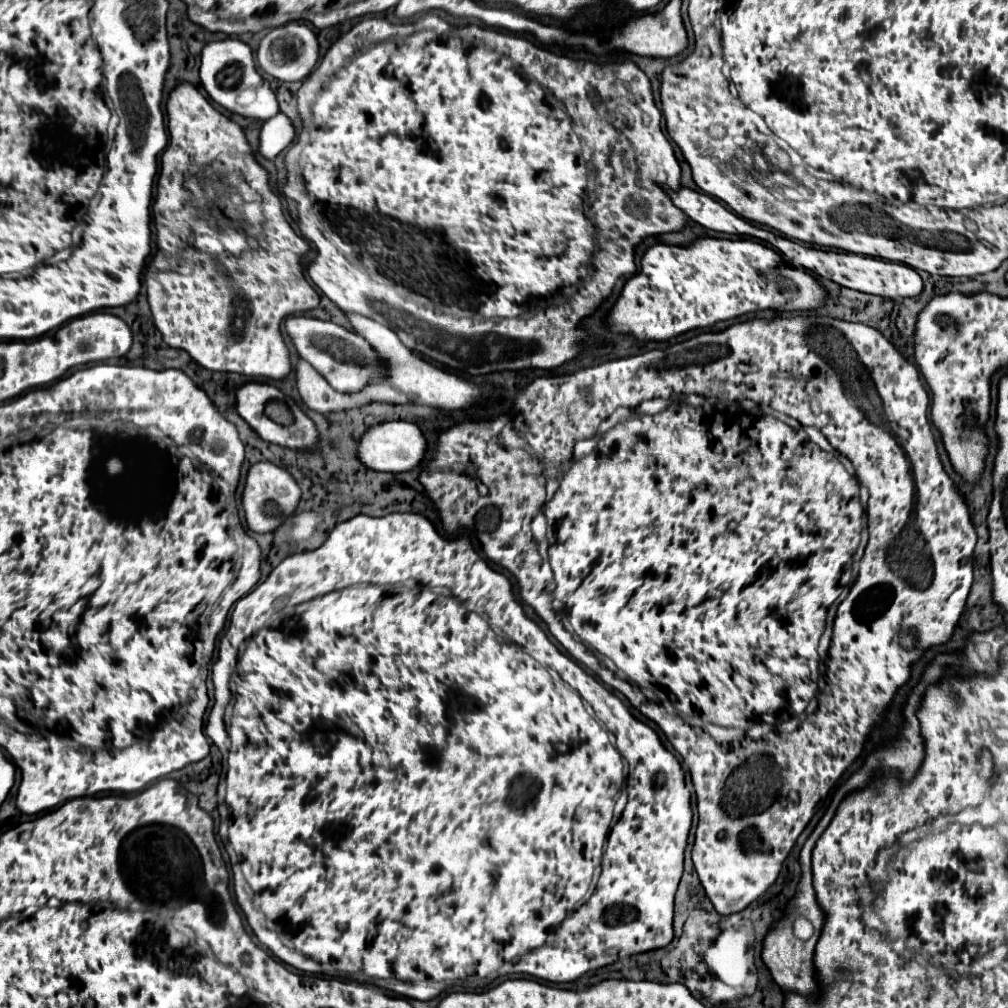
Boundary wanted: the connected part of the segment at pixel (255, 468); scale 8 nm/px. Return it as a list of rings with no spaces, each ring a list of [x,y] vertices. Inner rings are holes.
[[[258,462],[252,464],[246,476],[246,486],[242,492],[242,508],[246,514],[248,528],[252,532],[274,532],[288,514],[296,510],[300,502],[300,488],[296,480],[288,474],[288,470],[272,464],[272,462]]]

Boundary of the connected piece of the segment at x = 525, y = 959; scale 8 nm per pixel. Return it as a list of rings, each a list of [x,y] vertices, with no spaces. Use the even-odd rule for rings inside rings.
[[[358,514],[342,524],[338,524],[328,540],[312,550],[312,552],[300,552],[300,554],[292,554],[288,558],[284,558],[272,572],[270,576],[258,584],[250,594],[246,594],[242,600],[236,602],[234,606],[234,612],[230,616],[230,626],[228,630],[224,632],[222,640],[220,640],[220,652],[218,652],[218,662],[212,667],[212,682],[214,685],[214,706],[212,706],[212,712],[209,714],[205,726],[205,733],[208,737],[212,738],[213,744],[218,747],[223,759],[227,762],[225,771],[220,776],[226,776],[226,804],[228,804],[227,813],[222,814],[224,822],[220,827],[225,827],[225,832],[219,834],[220,840],[223,840],[223,836],[228,836],[228,842],[226,844],[226,851],[229,855],[231,870],[234,880],[234,893],[235,901],[240,910],[246,914],[246,920],[250,924],[250,928],[256,932],[258,940],[274,952],[274,956],[278,956],[282,962],[298,968],[298,970],[304,970],[304,972],[314,972],[314,974],[326,974],[326,972],[336,972],[336,974],[342,974],[342,976],[348,976],[352,980],[358,980],[358,982],[364,982],[364,984],[376,984],[376,986],[382,986],[386,990],[392,990],[400,996],[406,996],[406,998],[417,999],[420,1001],[427,1001],[435,998],[440,994],[440,989],[446,988],[446,982],[442,980],[464,980],[472,974],[478,974],[478,976],[488,976],[492,972],[496,972],[504,962],[512,962],[514,958],[520,958],[516,964],[514,964],[514,972],[520,972],[520,974],[527,974],[530,976],[542,978],[542,980],[548,980],[552,983],[572,982],[576,980],[576,976],[580,978],[584,972],[596,970],[608,964],[614,964],[616,960],[620,958],[626,958],[626,956],[634,956],[634,954],[642,954],[642,952],[650,952],[650,950],[656,950],[656,948],[664,948],[672,942],[674,934],[672,934],[672,916],[674,916],[674,894],[676,894],[676,888],[678,888],[678,882],[682,878],[682,866],[684,866],[684,848],[686,848],[686,840],[688,840],[688,832],[690,832],[690,826],[692,826],[692,810],[690,810],[690,792],[686,790],[686,784],[684,784],[684,770],[678,762],[678,758],[674,754],[670,754],[658,734],[648,728],[644,722],[636,720],[628,708],[624,706],[624,702],[618,698],[610,689],[602,684],[597,678],[592,678],[590,674],[586,674],[574,660],[570,660],[570,656],[564,656],[552,641],[538,628],[536,622],[532,622],[522,606],[514,600],[512,594],[472,594],[472,590],[476,590],[478,586],[482,586],[482,582],[486,582],[486,578],[490,578],[490,574],[494,574],[494,570],[476,554],[476,550],[472,548],[470,540],[466,536],[456,536],[456,538],[450,538],[450,536],[442,536],[436,532],[434,524],[420,516],[420,514],[388,514],[388,516],[382,516],[382,518],[372,518],[372,516],[366,516],[366,514]],[[414,580],[416,586],[410,586],[406,582]],[[436,588],[446,588],[450,596],[442,596],[440,592],[434,592]],[[246,644],[246,650],[242,656],[240,654],[240,648]],[[542,666],[550,666],[552,670],[556,670],[562,680],[554,674],[550,674],[546,668]],[[622,756],[626,758],[628,766],[630,766],[630,772],[628,772],[628,795],[626,791],[623,791],[623,787],[626,786],[626,775],[624,773],[624,764],[622,763]],[[617,822],[616,826],[612,828],[612,836],[608,836],[611,827]],[[602,860],[602,874],[600,874],[600,880],[598,880],[598,888],[596,892],[592,894],[592,898],[576,910],[576,904],[584,898],[584,894],[588,892],[588,886],[590,886],[590,880],[592,880],[592,874],[594,874],[594,868],[600,864]],[[554,932],[554,942],[552,944],[546,944],[546,936]]]

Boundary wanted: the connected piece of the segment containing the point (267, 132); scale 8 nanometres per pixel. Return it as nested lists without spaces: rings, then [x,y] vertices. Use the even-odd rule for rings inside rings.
[[[276,114],[266,120],[260,130],[260,154],[268,160],[274,160],[290,142],[294,140],[294,128],[286,114]]]

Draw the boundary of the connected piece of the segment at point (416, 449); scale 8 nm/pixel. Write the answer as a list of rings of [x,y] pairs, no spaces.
[[[396,420],[396,422],[382,422],[380,426],[372,426],[372,430],[368,430],[364,438],[360,438],[358,454],[360,454],[360,462],[364,462],[364,466],[368,466],[370,470],[398,474],[416,468],[424,458],[424,450],[426,450],[426,440],[420,428],[412,422]]]

